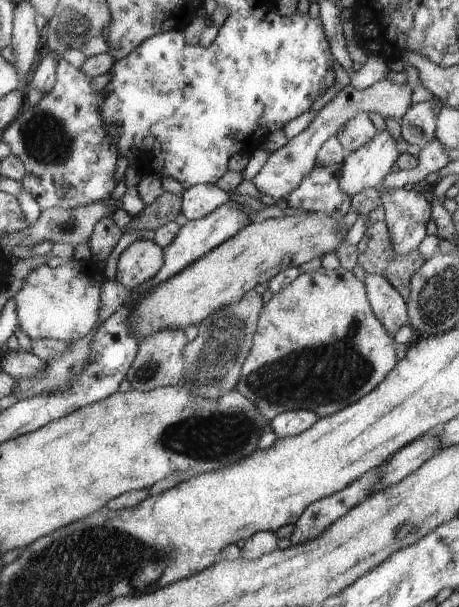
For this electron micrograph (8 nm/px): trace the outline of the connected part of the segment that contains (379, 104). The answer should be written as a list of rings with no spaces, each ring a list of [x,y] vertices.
[[[388,80],[375,82],[368,88],[358,90],[351,84],[337,92],[337,95],[318,111],[316,117],[309,126],[302,130],[297,136],[291,138],[288,143],[273,153],[270,152],[268,160],[262,166],[262,170],[254,176],[254,182],[259,192],[272,196],[276,201],[287,196],[306,178],[307,174],[316,166],[317,152],[322,145],[330,138],[336,136],[337,132],[358,113],[376,112],[385,118],[394,118],[400,122],[406,114],[409,106],[412,105],[412,90],[407,86],[398,86]]]

